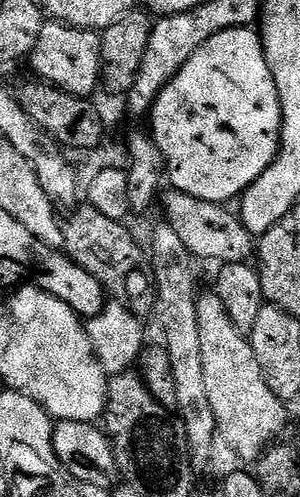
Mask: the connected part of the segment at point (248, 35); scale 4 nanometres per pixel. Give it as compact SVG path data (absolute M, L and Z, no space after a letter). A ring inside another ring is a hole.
M230 27L229 30L217 33L209 41L205 41L205 45L201 45L201 49L197 49L197 53L193 53L193 57L189 57L189 61L185 61L181 70L171 78L169 85L161 95L163 103L167 103L167 107L163 107L163 111L171 111L171 115L163 115L163 123L167 123L167 131L163 131L163 135L167 135L167 139L163 139L163 146L159 149L163 153L165 175L169 183L171 179L172 188L210 203L227 205L230 204L230 199L238 200L243 192L253 185L253 181L257 181L257 177L261 177L261 173L265 173L265 169L269 169L269 165L277 157L279 141L283 137L283 109L279 100L279 89L275 84L271 66L267 63L267 54L263 51L263 41L258 30L249 27Z

